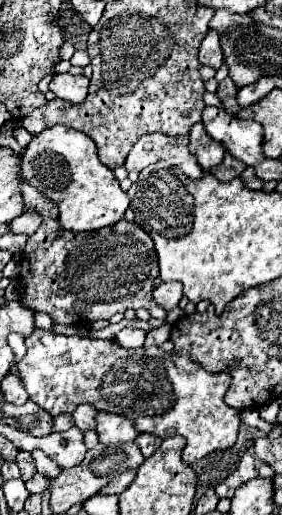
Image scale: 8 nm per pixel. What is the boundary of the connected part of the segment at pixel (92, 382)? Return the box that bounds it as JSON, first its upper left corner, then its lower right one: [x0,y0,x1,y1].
[17,329,241,465]

